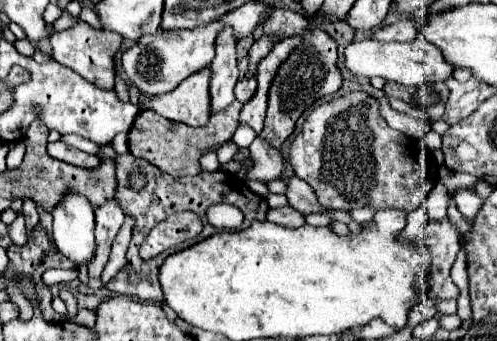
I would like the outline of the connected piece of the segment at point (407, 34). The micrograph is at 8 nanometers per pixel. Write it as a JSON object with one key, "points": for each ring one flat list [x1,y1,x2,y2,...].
{"points":[[401,20,401,22,395,22,391,26,381,26,371,32,371,38,381,40,381,42,389,42,389,40,411,42,415,36,417,36,417,30,413,28,411,20]]}

